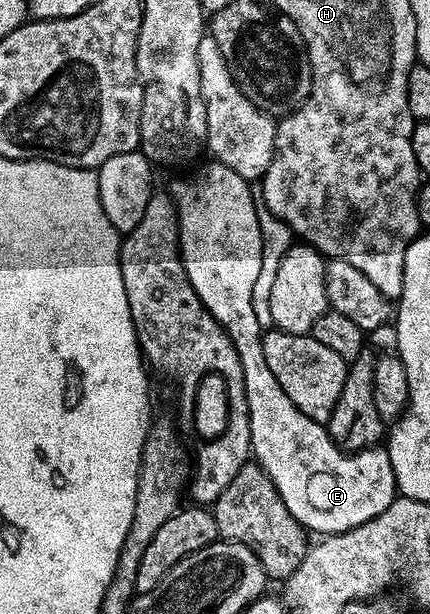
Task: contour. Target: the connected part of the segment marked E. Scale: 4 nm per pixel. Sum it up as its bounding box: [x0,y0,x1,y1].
[170,161,398,537]

